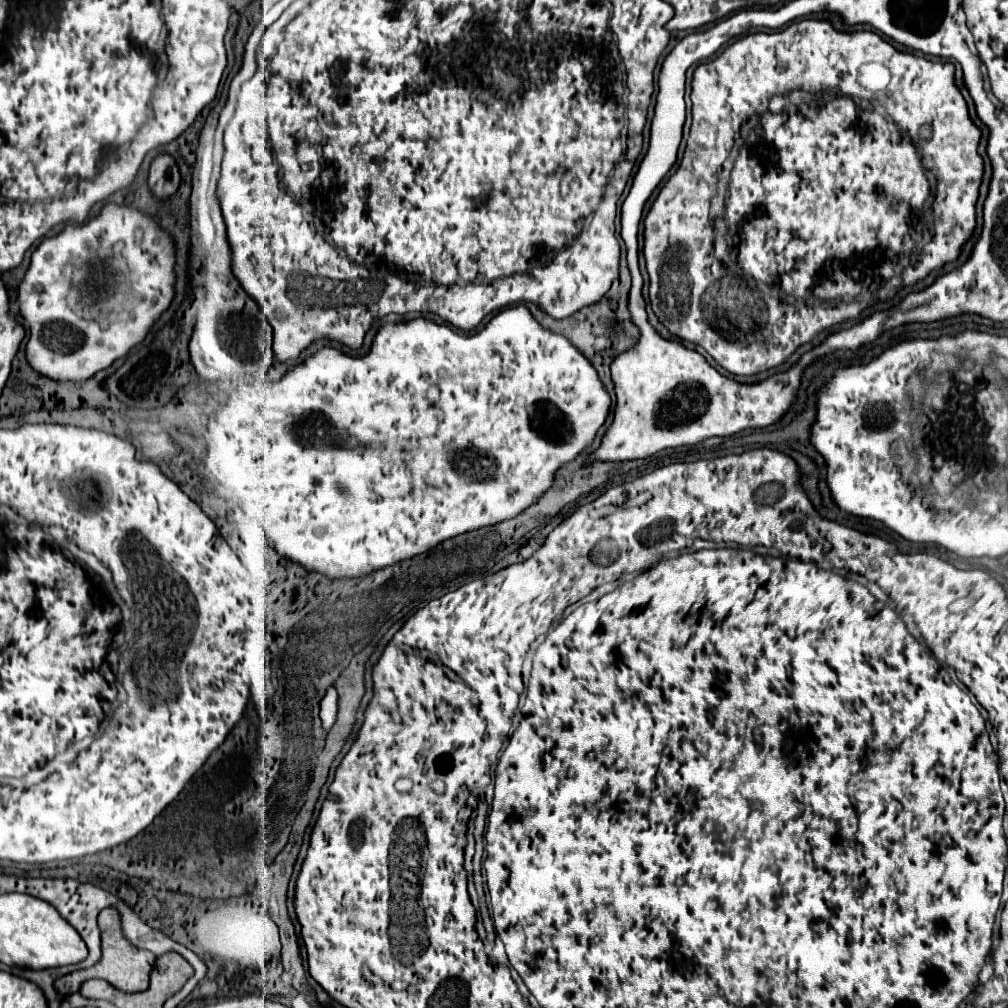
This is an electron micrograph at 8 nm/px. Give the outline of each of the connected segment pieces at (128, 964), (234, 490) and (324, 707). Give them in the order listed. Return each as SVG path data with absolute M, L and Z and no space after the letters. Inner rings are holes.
M114 907L102 909L98 915L98 927L102 931L102 961L98 961L94 967L84 969L84 971L74 971L70 975L60 977L54 987L60 995L72 995L80 989L80 985L88 979L106 979L108 983L112 983L114 987L128 991L128 993L136 993L136 991L144 991L148 989L148 979L150 979L150 971L156 963L156 955L144 949L134 947L122 933L122 925L120 925L120 913Z
M524 305L500 311L476 335L462 335L452 331L448 325L438 325L428 319L412 319L408 323L382 327L374 337L372 349L364 357L350 357L338 349L324 347L314 357L306 359L304 365L288 371L276 383L232 389L228 405L220 407L212 415L212 421L206 429L208 455L204 467L210 477L226 489L226 493L220 493L220 497L228 503L234 515L238 515L240 509L240 513L244 513L248 519L258 521L280 555L290 557L308 571L324 573L330 579L360 577L424 553L430 547L436 547L438 543L470 529L496 525L522 513L552 485L554 471L564 463L574 461L576 455L592 443L596 431L606 421L608 411L610 395L604 391L604 385L590 361L580 351L576 351L568 339L542 329ZM474 441L478 445L480 441L494 445L468 447L468 443L474 445Z
M328 687L326 695L320 701L320 719L322 719L322 729L330 731L332 725L336 723L336 713L338 713L338 691L336 687Z

